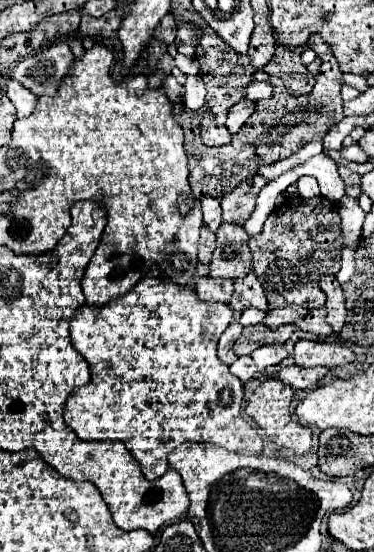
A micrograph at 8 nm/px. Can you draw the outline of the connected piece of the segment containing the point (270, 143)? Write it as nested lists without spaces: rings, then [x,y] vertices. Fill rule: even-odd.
[[[318,34],[310,36],[308,46],[318,54],[322,60],[320,72],[316,76],[316,84],[308,96],[290,96],[282,84],[282,80],[272,78],[274,86],[274,96],[268,100],[260,100],[256,106],[256,112],[246,120],[244,128],[232,136],[230,146],[220,146],[220,148],[208,148],[202,146],[200,140],[200,130],[198,124],[202,120],[202,114],[206,110],[200,108],[198,112],[188,110],[182,102],[174,104],[174,118],[180,122],[184,128],[184,148],[188,154],[188,168],[190,168],[190,186],[196,198],[202,196],[216,196],[222,198],[222,194],[228,194],[234,190],[244,178],[252,178],[256,174],[256,168],[260,164],[272,164],[278,162],[292,152],[298,150],[298,146],[324,136],[330,132],[332,126],[336,126],[344,114],[342,114],[342,70],[338,68],[336,58],[330,54],[330,46],[318,38]]]

